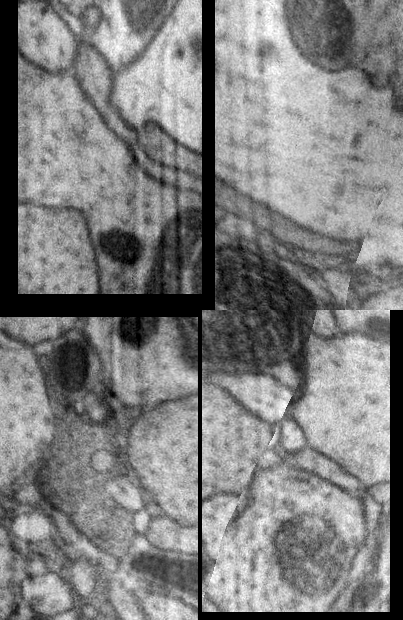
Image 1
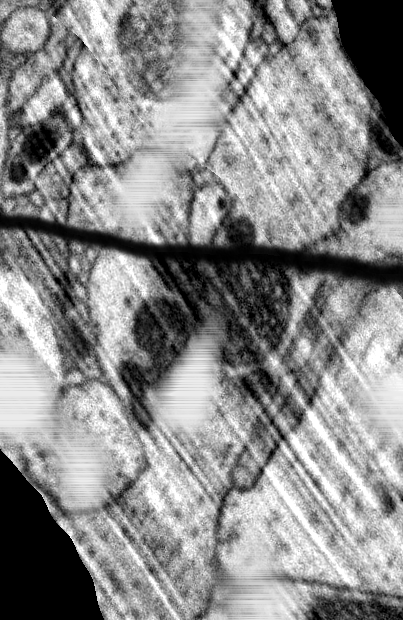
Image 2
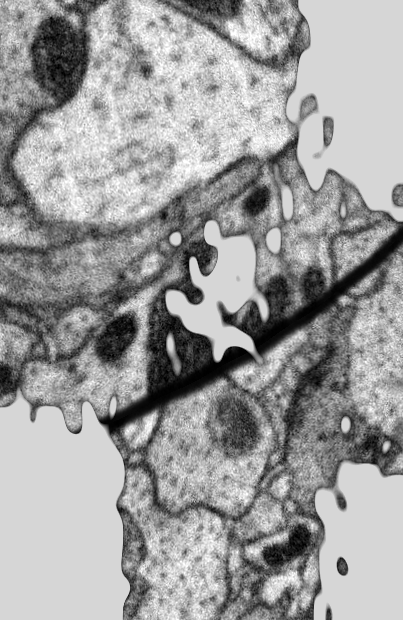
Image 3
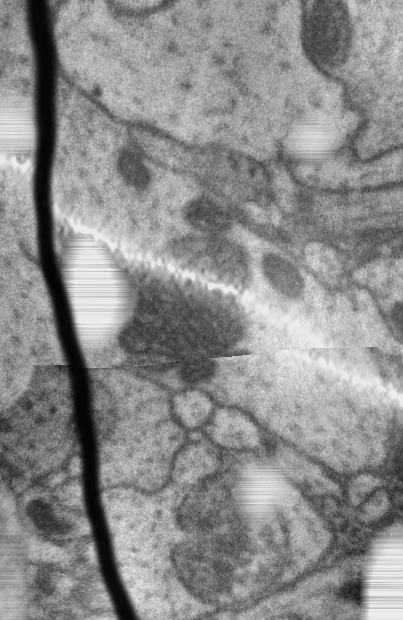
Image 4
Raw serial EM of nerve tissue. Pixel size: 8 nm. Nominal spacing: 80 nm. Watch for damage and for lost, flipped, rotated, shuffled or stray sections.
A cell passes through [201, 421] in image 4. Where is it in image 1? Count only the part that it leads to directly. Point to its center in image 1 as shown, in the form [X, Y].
[263, 395]

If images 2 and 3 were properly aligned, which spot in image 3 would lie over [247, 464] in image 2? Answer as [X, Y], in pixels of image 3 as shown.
[245, 178]

